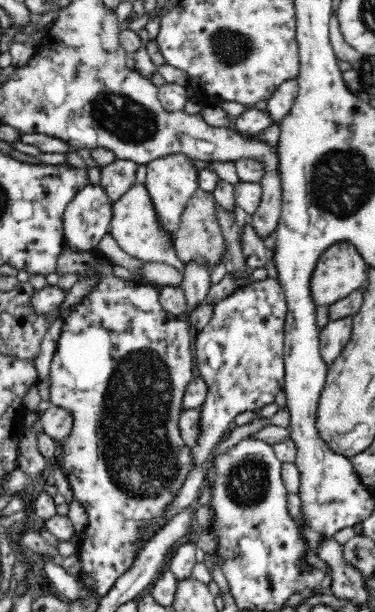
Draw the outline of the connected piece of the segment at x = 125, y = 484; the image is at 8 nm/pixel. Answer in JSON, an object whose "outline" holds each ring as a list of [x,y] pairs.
{"outline":[[[66,240],[63,249],[58,258],[56,265],[56,274],[59,276],[76,274],[77,282],[84,278],[96,278],[98,283],[94,285],[93,291],[86,295],[80,302],[74,304],[74,307],[68,311],[68,315],[64,316],[62,327],[60,329],[60,337],[55,346],[55,353],[50,361],[50,369],[48,369],[48,387],[49,400],[52,406],[60,407],[66,412],[72,414],[72,429],[70,435],[63,440],[63,454],[58,462],[63,473],[68,477],[68,483],[74,493],[74,499],[79,501],[86,509],[88,514],[88,525],[83,531],[83,542],[79,549],[82,570],[95,577],[97,583],[97,593],[104,595],[114,581],[122,575],[122,573],[130,569],[134,555],[134,543],[136,543],[136,529],[142,523],[154,523],[154,521],[162,521],[162,509],[170,503],[170,500],[176,493],[178,487],[182,487],[184,477],[188,475],[190,463],[192,463],[192,448],[184,444],[179,430],[179,417],[182,411],[182,399],[188,384],[194,378],[194,357],[192,357],[192,341],[190,340],[190,327],[186,318],[171,318],[166,314],[162,305],[159,303],[159,287],[155,285],[134,284],[129,280],[118,278],[112,271],[112,263],[98,248],[86,251],[76,251],[68,248]]]}

